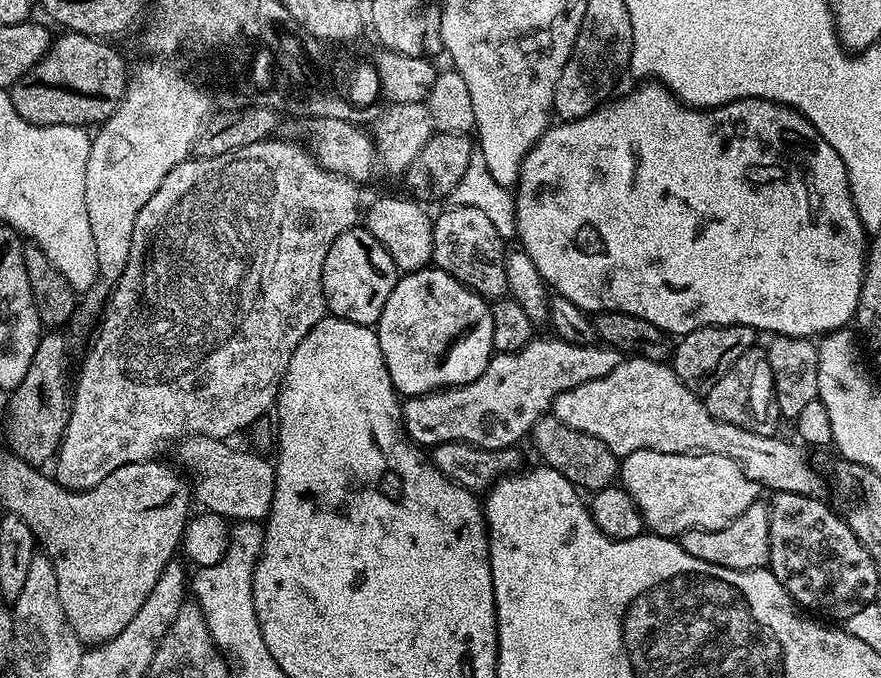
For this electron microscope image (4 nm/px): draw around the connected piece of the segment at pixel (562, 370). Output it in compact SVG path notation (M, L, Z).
M534 338L517 352L496 352L474 382L407 397L402 404L404 431L421 446L462 442L479 448L510 448L531 433L538 418L551 413L558 394L574 390L582 382L606 378L622 359L619 348L605 343L571 344L551 339Z

